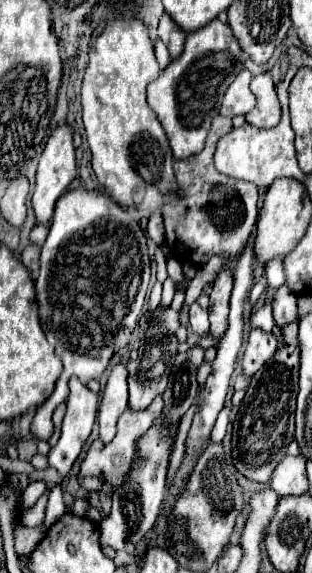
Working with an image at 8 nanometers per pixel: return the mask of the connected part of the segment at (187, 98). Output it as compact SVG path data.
M214 18L206 26L188 34L182 56L172 60L162 70L160 78L148 86L148 104L168 136L174 160L184 160L202 150L206 134L214 118L220 114L226 86L230 86L242 70L242 48L238 46L238 40L228 24Z

